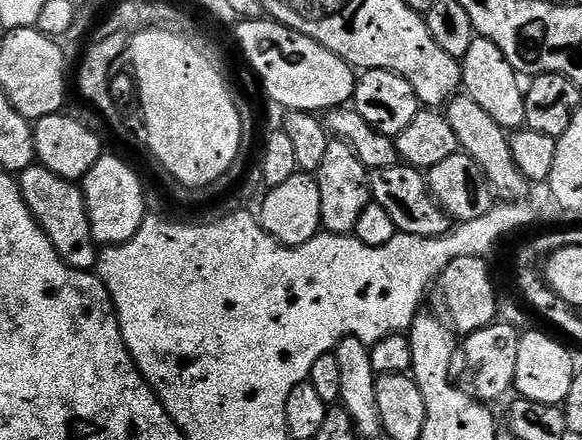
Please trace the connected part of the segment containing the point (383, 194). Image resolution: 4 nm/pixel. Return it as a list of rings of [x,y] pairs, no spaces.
[[[398,162],[395,166],[383,166],[383,170],[370,171],[369,194],[372,203],[383,206],[391,222],[395,222],[398,233],[435,238],[449,232],[451,217],[437,205],[437,199],[429,192],[426,173],[420,168]]]

